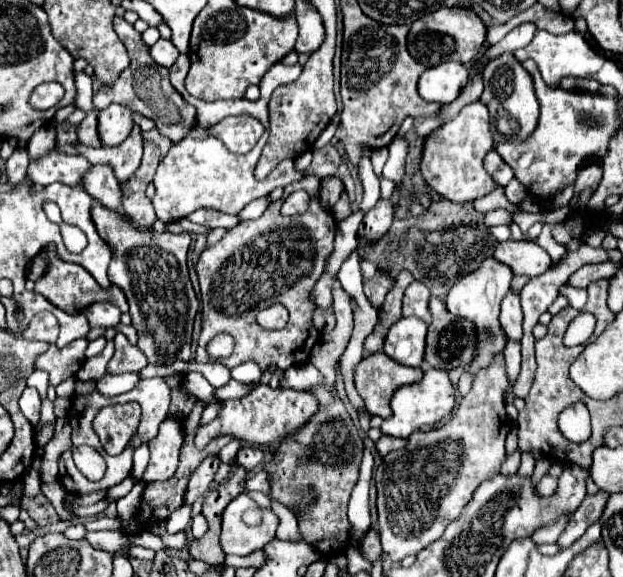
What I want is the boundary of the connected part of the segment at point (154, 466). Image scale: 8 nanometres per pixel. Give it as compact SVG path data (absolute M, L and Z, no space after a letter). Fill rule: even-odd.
M167 419L161 427L157 437L153 437L147 445L151 451L149 465L143 473L143 481L165 481L169 479L179 463L179 449L183 443L181 423L179 419Z

